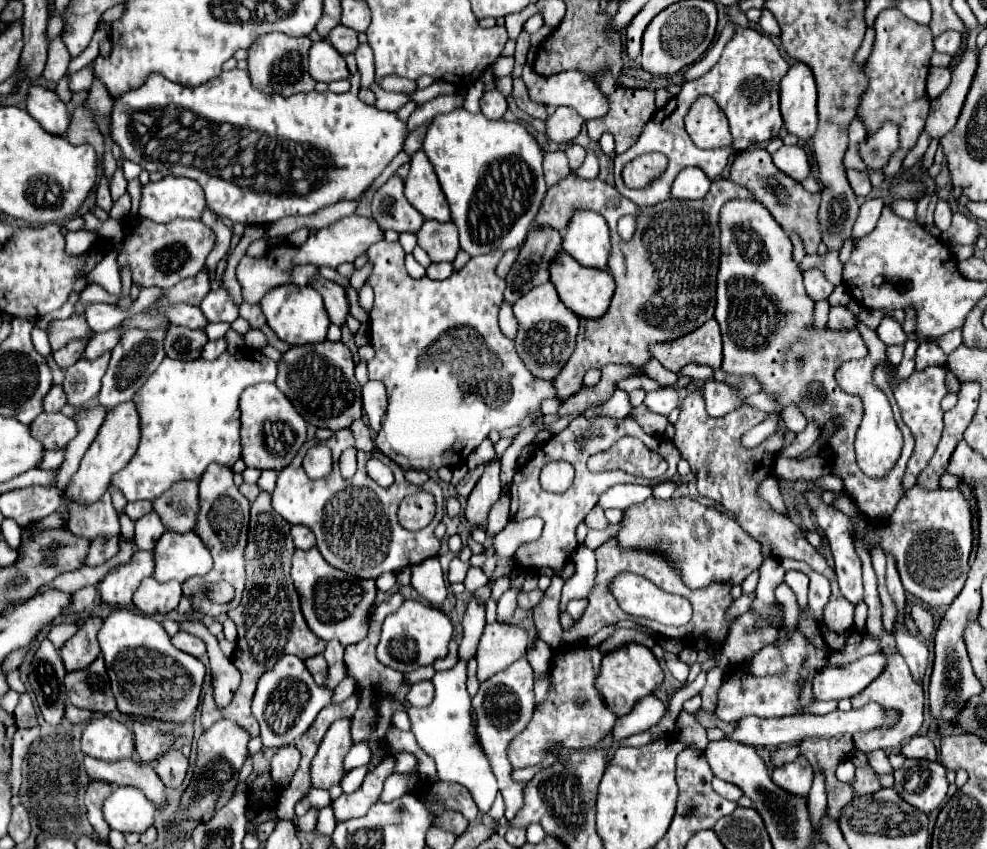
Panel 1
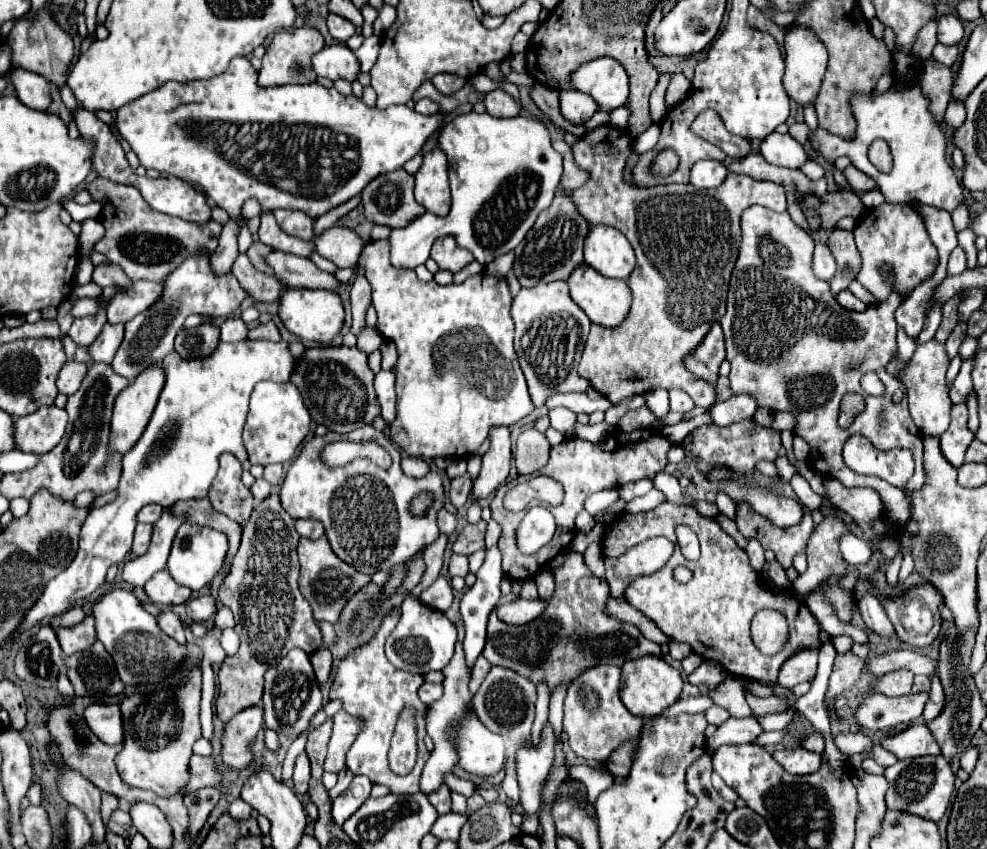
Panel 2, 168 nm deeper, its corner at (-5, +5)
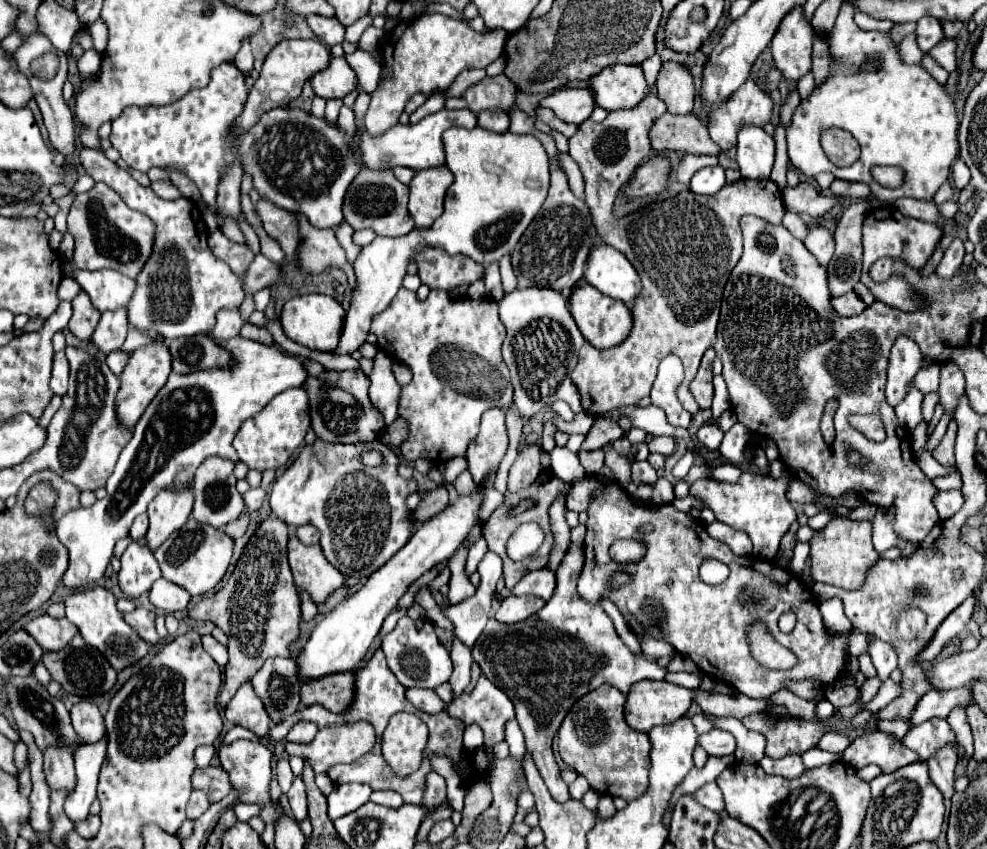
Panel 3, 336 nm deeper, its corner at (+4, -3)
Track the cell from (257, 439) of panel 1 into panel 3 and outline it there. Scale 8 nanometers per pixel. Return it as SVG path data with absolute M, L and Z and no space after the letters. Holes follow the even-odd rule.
M289 389L279 395L275 395L261 413L255 417L249 417L237 431L233 439L233 447L239 455L239 459L249 467L249 469L279 469L283 467L289 457L295 453L295 449L301 445L305 439L305 433L309 431L309 405L307 405L307 395L305 389Z

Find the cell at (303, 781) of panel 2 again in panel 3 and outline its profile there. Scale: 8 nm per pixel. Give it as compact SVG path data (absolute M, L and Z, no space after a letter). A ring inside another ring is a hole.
M301 777L293 779L293 785L291 785L287 797L289 797L289 805L293 809L295 819L303 821L307 817L307 799L305 799L305 783Z

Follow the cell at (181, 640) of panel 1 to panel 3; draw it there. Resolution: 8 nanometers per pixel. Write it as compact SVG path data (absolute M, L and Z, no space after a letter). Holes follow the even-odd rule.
M135 609L133 613L123 613L123 619L143 637L149 645L161 645L163 639L157 635L155 629L155 613L147 609Z

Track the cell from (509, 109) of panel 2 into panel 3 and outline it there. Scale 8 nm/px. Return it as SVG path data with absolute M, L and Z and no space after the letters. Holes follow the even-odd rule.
M481 111L477 115L477 125L495 133L505 133L509 129L509 113L507 111Z

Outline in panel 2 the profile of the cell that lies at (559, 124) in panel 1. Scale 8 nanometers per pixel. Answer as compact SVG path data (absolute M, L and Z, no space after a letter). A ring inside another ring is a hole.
M560 89L560 109L570 123L582 125L598 111L598 105L586 93L580 93L576 89Z

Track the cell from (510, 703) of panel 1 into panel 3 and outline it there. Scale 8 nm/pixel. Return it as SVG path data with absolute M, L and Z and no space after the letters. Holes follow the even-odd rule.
M485 675L479 677L471 695L461 695L447 705L447 713L461 719L465 725L477 723L483 729L485 745L497 745L505 741L505 723L515 719L515 707L511 699L493 685Z

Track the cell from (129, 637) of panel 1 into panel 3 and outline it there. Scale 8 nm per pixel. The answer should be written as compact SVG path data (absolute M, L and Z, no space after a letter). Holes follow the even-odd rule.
M95 587L95 589L87 589L87 591L77 591L73 593L67 601L65 601L65 617L77 625L81 637L95 647L97 651L101 651L101 655L105 655L105 659L109 661L111 667L115 667L115 671L119 673L121 669L135 665L137 661L141 661L143 657L149 655L151 647L125 623L123 615L117 609L117 599L111 591L103 589L103 587Z

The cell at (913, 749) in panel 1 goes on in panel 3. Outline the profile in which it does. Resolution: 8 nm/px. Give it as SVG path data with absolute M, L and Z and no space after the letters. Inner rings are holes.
M879 729L855 737L855 741L843 751L843 757L845 763L849 763L855 769L875 763L881 767L883 773L893 773L917 761L917 755L913 755L913 751L909 751L901 743L901 739Z

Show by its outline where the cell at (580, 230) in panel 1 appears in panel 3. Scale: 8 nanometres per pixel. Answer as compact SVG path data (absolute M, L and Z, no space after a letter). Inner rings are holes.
M605 243L595 245L589 253L585 281L603 295L623 303L631 303L641 291L641 281L633 265L623 257L623 253Z

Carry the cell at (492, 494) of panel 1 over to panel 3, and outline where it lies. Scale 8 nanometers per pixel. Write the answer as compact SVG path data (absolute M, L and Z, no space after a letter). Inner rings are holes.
M489 409L481 417L481 429L477 439L469 443L467 449L467 463L473 481L481 485L489 475L493 475L505 457L509 447L507 427L505 427L505 413L501 409Z

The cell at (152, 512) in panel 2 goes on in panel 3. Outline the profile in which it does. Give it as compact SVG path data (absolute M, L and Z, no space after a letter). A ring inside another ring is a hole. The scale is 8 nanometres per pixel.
M143 513L143 515L139 515L137 519L135 519L135 523L133 523L133 527L131 527L131 539L133 541L139 541L139 539L143 539L145 537L145 533L147 533L147 525L149 525L149 521L147 521L147 515Z

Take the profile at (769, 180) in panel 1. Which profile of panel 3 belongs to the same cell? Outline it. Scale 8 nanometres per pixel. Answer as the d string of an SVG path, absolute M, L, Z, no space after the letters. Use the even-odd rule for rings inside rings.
M665 113L651 127L651 149L685 151L703 155L721 155L721 147L711 141L707 127L695 115L671 115Z

